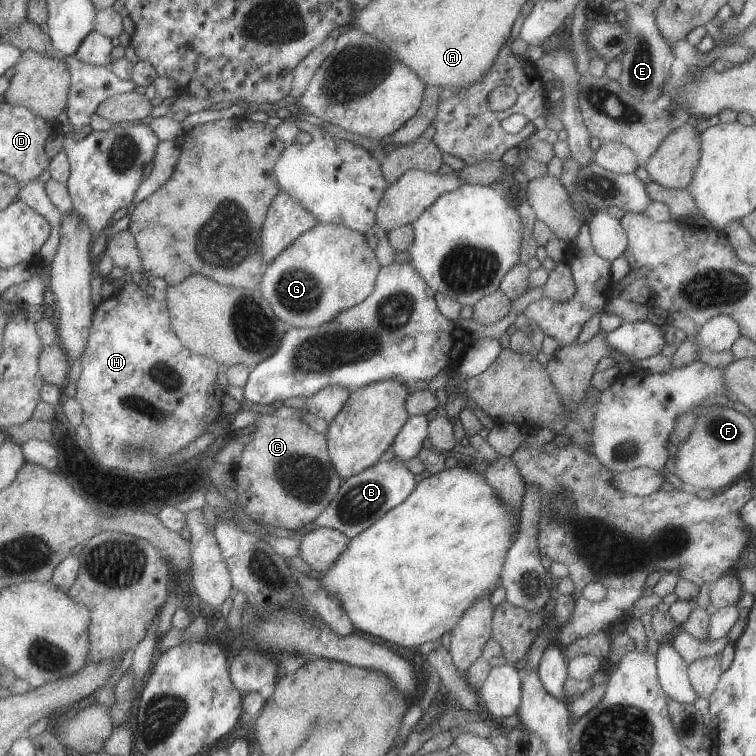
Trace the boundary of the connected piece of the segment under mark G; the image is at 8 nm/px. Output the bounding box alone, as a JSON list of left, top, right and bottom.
[257,222,380,328]

